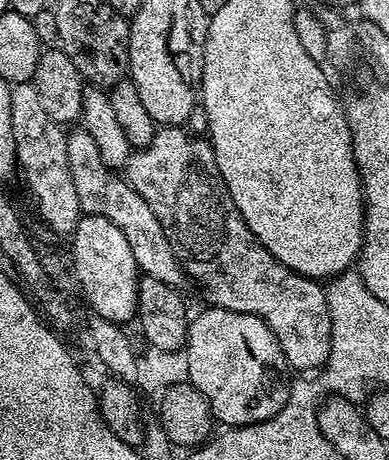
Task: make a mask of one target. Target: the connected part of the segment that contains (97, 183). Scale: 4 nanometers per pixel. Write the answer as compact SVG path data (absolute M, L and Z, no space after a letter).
M84 127L75 128L67 133L67 146L69 147L69 171L73 174L73 187L77 187L80 210L88 217L109 219L113 227L118 227L121 235L125 235L130 249L133 250L133 259L142 276L161 279L161 283L166 285L182 286L185 274L165 235L165 227L157 223L157 215L153 215L149 203L145 203L145 199L141 199L141 195L137 195L137 191L133 191L130 183L116 170L105 165L100 152L97 151L96 140L89 131Z

